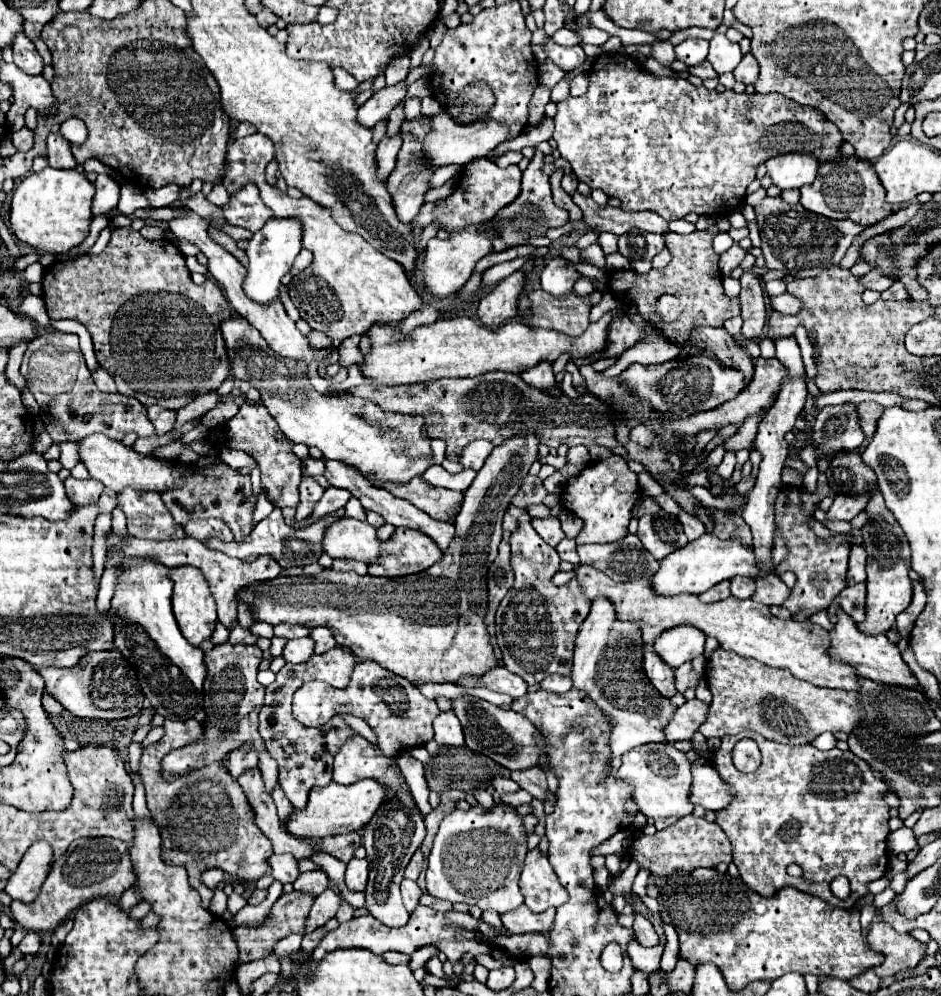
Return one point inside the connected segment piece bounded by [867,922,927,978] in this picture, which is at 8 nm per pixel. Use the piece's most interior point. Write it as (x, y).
(902, 951)

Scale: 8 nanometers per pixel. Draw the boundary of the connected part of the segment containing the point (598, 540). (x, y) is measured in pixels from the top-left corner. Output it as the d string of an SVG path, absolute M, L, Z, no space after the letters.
M611 456L607 460L599 460L589 464L581 474L569 478L565 492L561 494L561 502L567 510L577 514L583 520L583 530L575 538L577 544L603 544L603 542L617 542L625 538L632 510L641 497L641 490L637 484L637 474L633 474L627 462L621 456Z

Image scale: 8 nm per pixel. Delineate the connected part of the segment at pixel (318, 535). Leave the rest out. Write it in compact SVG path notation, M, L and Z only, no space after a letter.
M273 508L273 512L261 520L253 532L243 540L243 542L221 542L221 540L209 540L207 546L213 548L213 550L221 550L233 558L249 558L251 554L273 554L275 560L281 564L281 566L299 566L299 562L313 562L313 560L319 560L319 556L323 554L323 534L327 530L327 526L335 520L339 520L343 516L337 516L337 514L325 514L323 518L319 518L315 524L307 526L307 528L293 528L293 526L287 526L283 516L281 516L281 508Z

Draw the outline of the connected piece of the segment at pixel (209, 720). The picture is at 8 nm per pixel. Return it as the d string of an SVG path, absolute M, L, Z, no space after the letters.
M227 642L221 646L215 646L205 654L207 676L203 682L203 710L205 710L205 720L201 722L203 738L179 750L171 750L161 760L161 774L165 780L175 780L211 762L223 762L231 750L237 750L243 744L253 744L259 756L259 770L263 776L265 790L269 794L273 792L273 788L279 782L279 768L277 768L277 762L267 754L265 742L257 730L257 714L263 706L263 694L265 694L265 688L257 682L257 668L261 660L263 660L263 652L255 644L231 646Z

